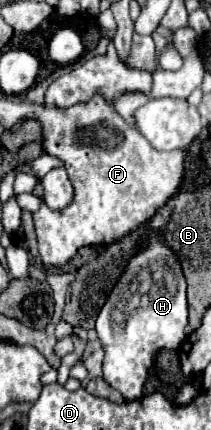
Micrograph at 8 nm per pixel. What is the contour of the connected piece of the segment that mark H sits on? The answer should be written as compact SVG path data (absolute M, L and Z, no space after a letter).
M162 207L152 225L144 233L142 251L130 259L120 281L108 295L96 319L96 333L104 349L104 381L120 391L126 401L136 401L144 393L148 369L160 349L178 349L186 339L184 327L188 325L186 305L186 279L174 253L164 245L158 229L170 219L170 207Z

